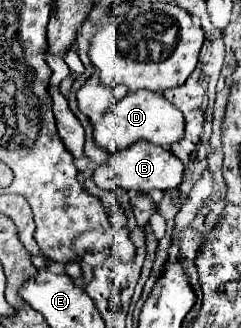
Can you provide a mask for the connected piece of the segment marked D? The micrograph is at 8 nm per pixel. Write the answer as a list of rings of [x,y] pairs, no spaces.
[[[137,90],[137,92],[129,92],[123,100],[113,104],[109,112],[105,112],[103,120],[95,124],[93,138],[101,148],[109,152],[117,152],[117,150],[125,150],[137,140],[147,140],[151,144],[171,148],[171,144],[179,142],[183,134],[185,134],[185,118],[181,110],[177,110],[163,94],[151,90]]]

